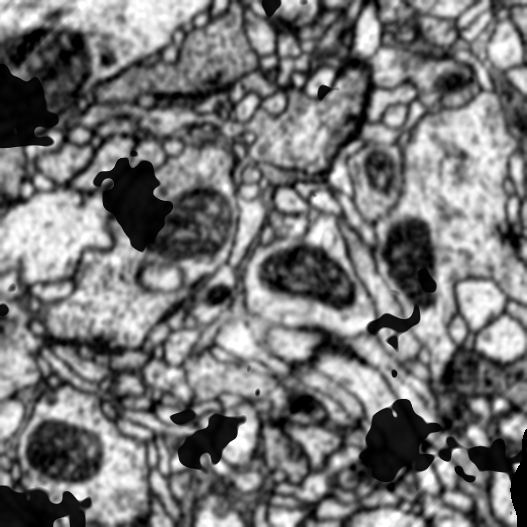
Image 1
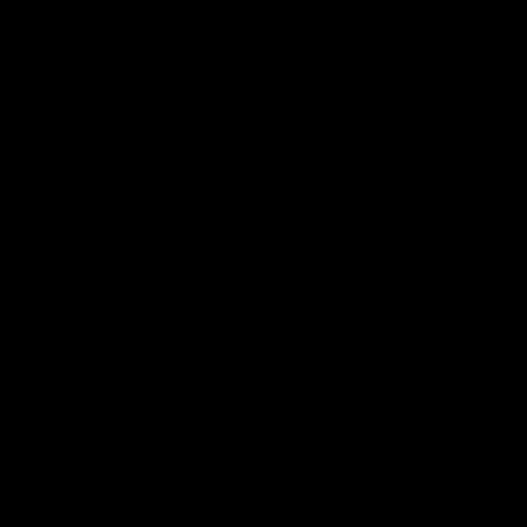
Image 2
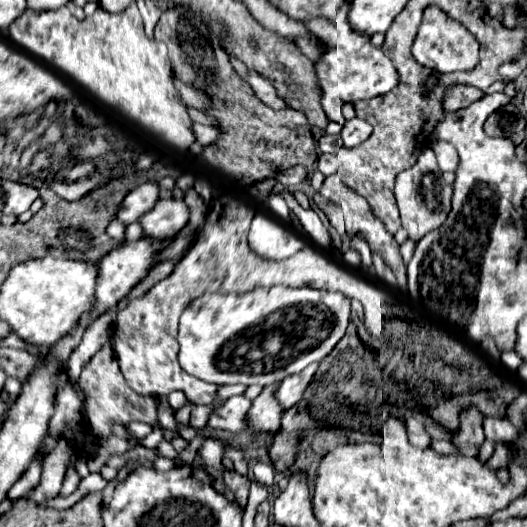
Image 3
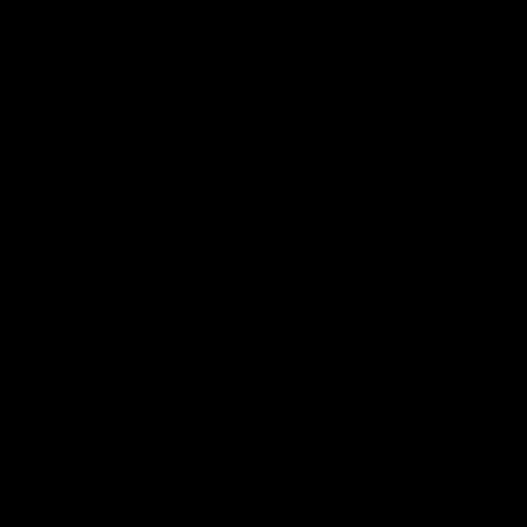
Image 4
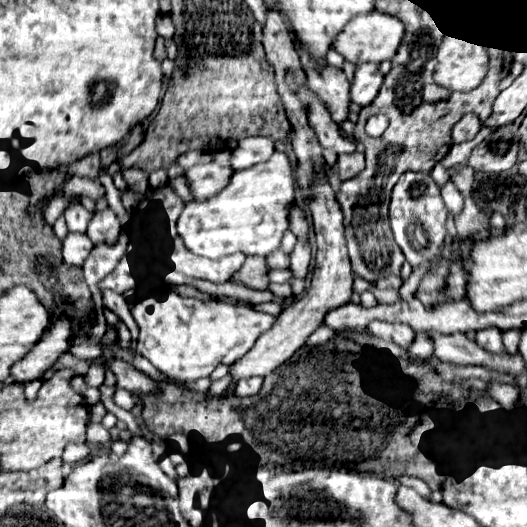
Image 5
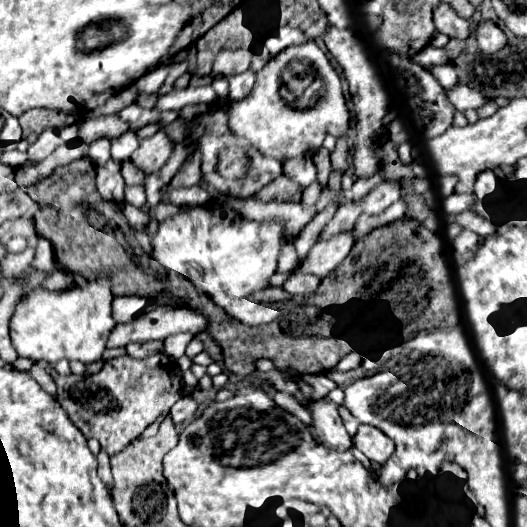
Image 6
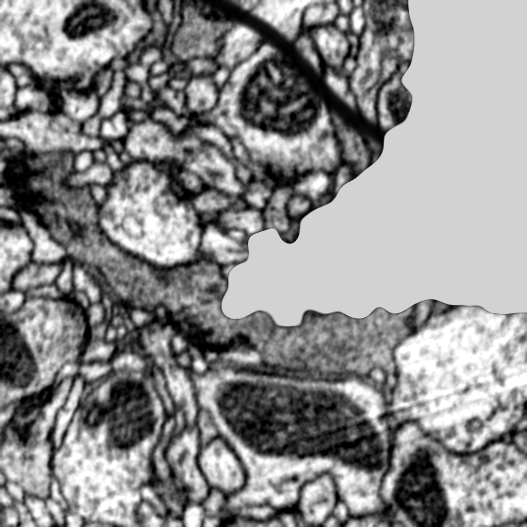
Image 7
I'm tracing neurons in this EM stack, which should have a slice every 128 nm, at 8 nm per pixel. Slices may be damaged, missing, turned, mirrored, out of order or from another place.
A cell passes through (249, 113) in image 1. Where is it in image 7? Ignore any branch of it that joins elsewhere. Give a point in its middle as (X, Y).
(202, 97)

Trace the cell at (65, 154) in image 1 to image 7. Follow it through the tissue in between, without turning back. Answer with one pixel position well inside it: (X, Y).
(148, 142)

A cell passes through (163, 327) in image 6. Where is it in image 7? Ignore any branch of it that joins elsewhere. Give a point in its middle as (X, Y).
(34, 275)

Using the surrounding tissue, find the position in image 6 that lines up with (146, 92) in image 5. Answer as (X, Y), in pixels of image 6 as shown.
(185, 18)

